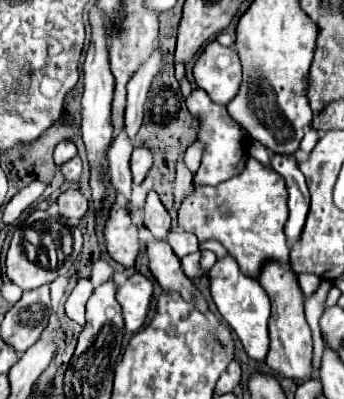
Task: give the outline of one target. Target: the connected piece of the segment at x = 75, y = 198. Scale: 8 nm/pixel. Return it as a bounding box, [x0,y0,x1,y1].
[56,188,88,218]

